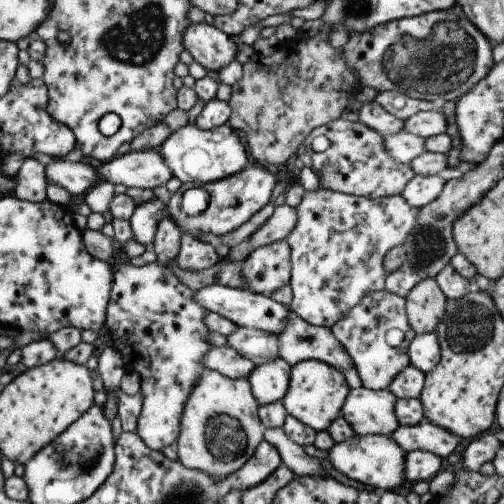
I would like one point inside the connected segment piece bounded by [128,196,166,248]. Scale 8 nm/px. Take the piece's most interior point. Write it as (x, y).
(145, 217)

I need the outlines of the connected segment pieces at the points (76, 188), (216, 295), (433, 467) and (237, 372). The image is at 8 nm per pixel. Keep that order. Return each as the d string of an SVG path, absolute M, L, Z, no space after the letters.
M54 160L45 166L47 181L62 186L71 196L80 198L99 181L98 172L89 164Z
M215 282L211 286L200 288L194 292L194 299L207 312L211 311L220 314L222 317L234 322L237 327L247 327L248 329L257 329L274 335L278 335L287 322L288 314L291 310L281 303L273 301L267 295L258 295L245 288L235 288L220 285Z
M415 449L404 456L404 477L410 483L429 481L441 468L441 459L432 452Z
M229 346L211 348L204 356L204 365L230 379L246 379L255 366L254 362L243 358Z

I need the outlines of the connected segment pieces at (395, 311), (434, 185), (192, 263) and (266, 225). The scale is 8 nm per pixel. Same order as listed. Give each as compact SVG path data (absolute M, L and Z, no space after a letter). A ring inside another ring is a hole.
M373 291L364 296L359 303L350 308L329 330L351 357L363 387L382 391L388 388L395 376L410 365L407 347L413 337L413 332L406 319L404 309L405 299L396 294L383 291ZM397 328L404 334L403 341L395 347L385 341L387 330Z
M415 175L399 195L409 206L421 208L438 197L445 183L438 175Z
M181 232L178 253L173 264L183 271L200 271L217 263L219 258L211 244Z
M285 204L274 207L271 216L246 239L248 250L252 251L277 241L283 241L291 232L295 221L294 208Z

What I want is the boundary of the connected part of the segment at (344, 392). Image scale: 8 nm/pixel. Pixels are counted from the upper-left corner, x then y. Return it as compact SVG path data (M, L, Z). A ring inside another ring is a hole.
M305 359L291 366L288 387L280 401L293 418L310 426L314 431L325 431L340 415L350 389L341 371L320 360Z

